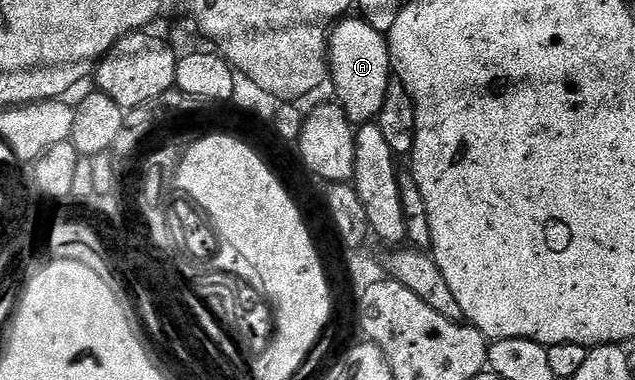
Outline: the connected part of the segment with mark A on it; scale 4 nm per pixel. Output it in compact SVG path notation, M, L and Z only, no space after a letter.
M346 16L336 23L330 29L327 35L327 74L331 79L331 86L333 82L333 90L337 95L335 95L336 101L339 103L343 109L345 109L345 114L349 117L350 122L354 124L369 124L376 119L377 113L383 108L383 100L387 96L387 88L389 87L391 81L391 75L393 74L393 65L391 64L391 56L389 55L389 39L386 35L381 34L375 28L371 28L371 24L367 24L364 18L360 16Z

